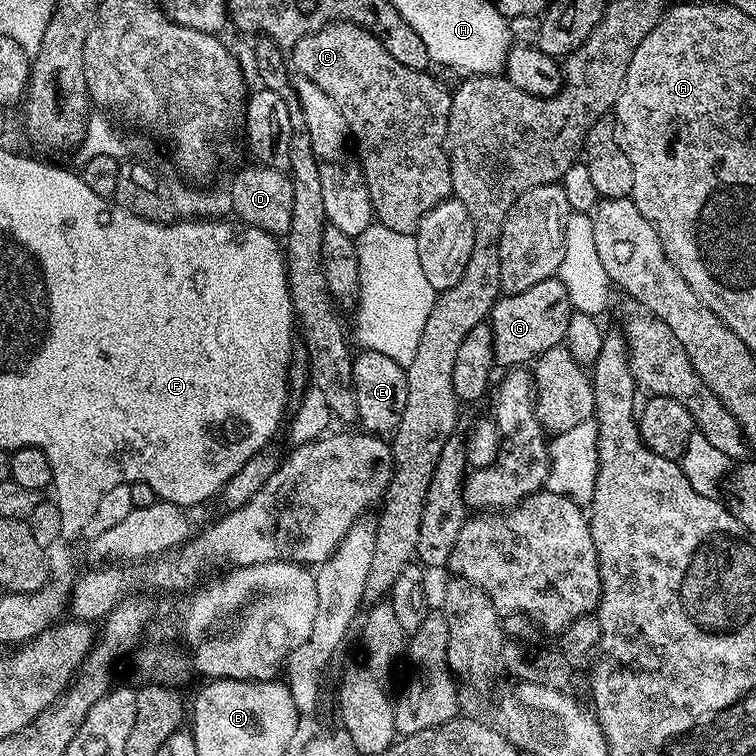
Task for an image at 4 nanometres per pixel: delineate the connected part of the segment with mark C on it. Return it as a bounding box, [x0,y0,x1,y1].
[290,20,452,233]

